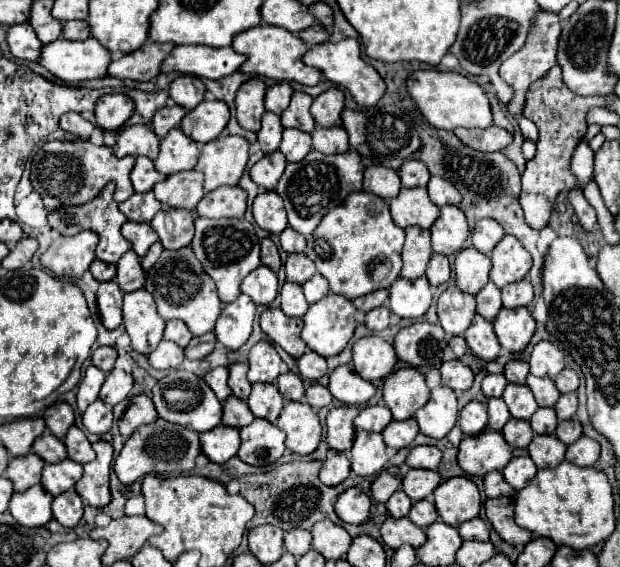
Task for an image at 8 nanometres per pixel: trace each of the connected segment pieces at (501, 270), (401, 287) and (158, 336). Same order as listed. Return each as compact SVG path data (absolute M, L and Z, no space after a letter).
M503 236L503 240L493 248L491 260L491 280L497 288L523 280L531 268L531 254L525 252L515 236Z
M397 278L389 288L389 308L401 318L419 318L431 306L431 290L425 278Z
M147 290L123 296L123 326L131 338L131 348L149 356L163 340L165 320L155 308L155 300Z

